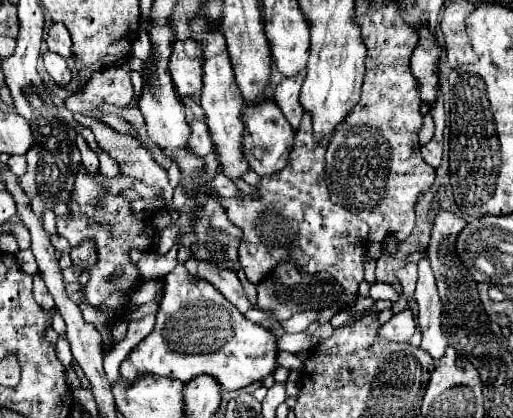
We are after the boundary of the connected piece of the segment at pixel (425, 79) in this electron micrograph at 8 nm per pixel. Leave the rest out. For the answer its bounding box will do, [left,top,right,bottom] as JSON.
[411,28,441,104]

